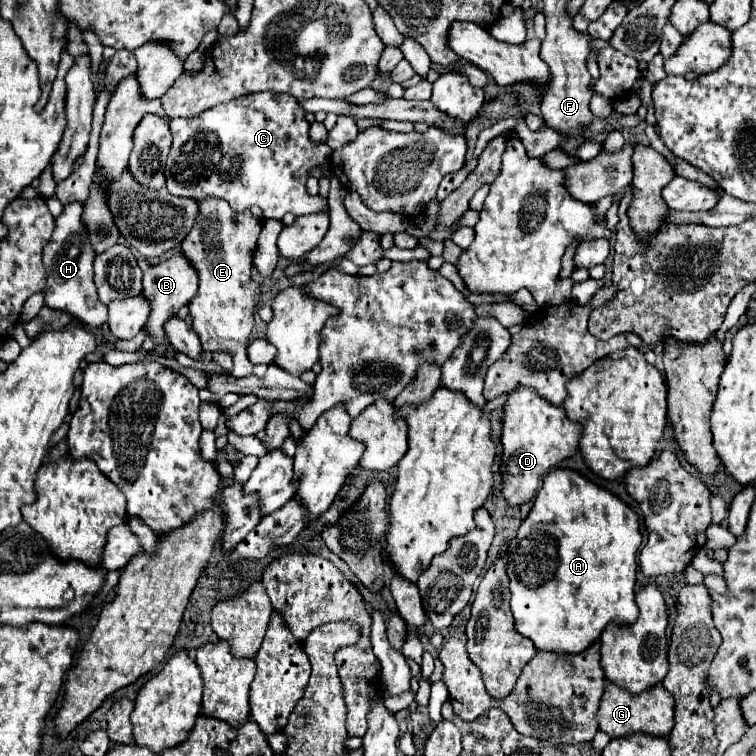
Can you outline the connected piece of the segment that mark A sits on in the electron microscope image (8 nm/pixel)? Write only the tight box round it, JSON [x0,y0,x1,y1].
[506,469,642,655]

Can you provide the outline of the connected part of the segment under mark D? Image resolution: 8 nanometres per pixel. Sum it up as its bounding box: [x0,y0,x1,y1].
[502,387,580,507]

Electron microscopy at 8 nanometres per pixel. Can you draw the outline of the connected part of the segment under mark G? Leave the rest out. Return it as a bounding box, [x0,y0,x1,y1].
[596,683,674,739]

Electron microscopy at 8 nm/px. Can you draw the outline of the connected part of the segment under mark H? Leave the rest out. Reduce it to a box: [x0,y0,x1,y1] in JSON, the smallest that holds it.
[42,203,108,329]

